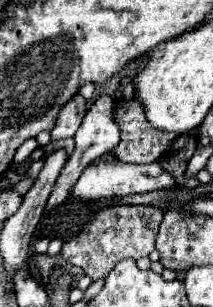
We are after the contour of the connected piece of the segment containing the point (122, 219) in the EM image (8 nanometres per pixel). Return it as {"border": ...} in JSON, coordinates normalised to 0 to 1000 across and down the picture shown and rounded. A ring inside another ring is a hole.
{"border":[[[531,668],[465,681],[446,713],[418,720],[362,772],[343,772],[296,798],[286,831],[333,863],[380,870],[390,889],[418,896],[437,915],[484,909],[577,837],[653,844],[728,811],[728,772],[756,713],[765,713],[765,687],[709,668]],[[315,798],[333,798],[324,824],[315,824]]]}

